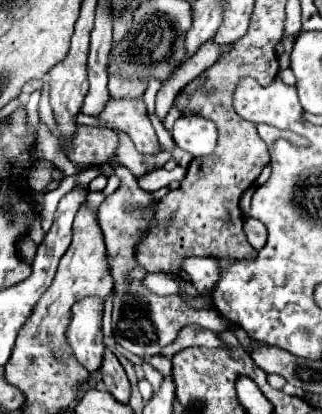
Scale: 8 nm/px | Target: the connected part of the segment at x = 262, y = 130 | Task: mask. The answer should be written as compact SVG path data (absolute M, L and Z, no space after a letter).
M257 124L257 132L259 132L259 136L263 138L265 144L273 144L277 138L281 138L281 130L267 126L267 124Z

